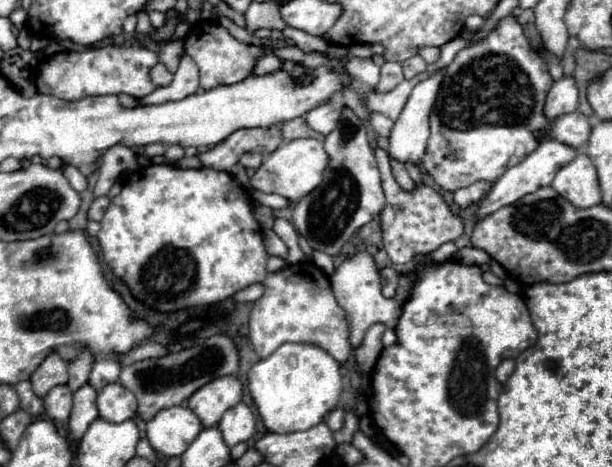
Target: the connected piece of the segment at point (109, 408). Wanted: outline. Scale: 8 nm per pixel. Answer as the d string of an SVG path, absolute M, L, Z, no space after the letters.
M121 383L105 385L97 395L99 417L109 423L121 423L135 417L135 395L127 391Z

